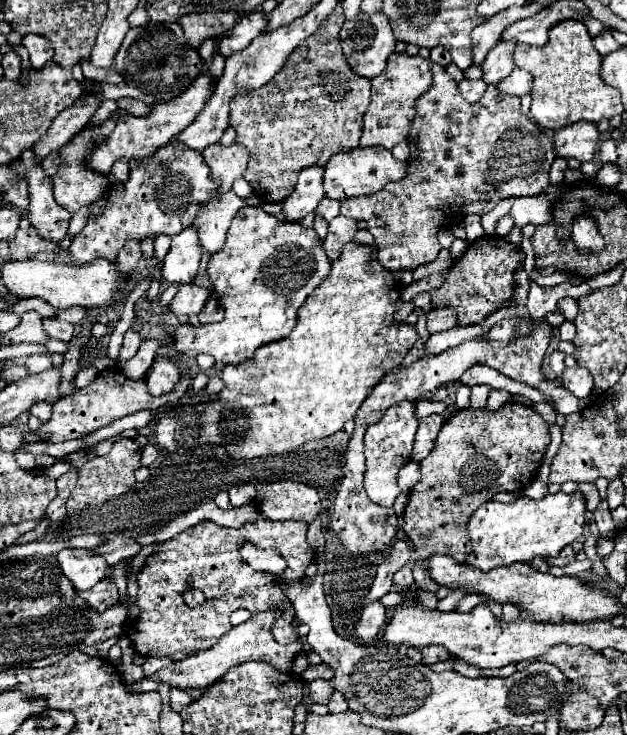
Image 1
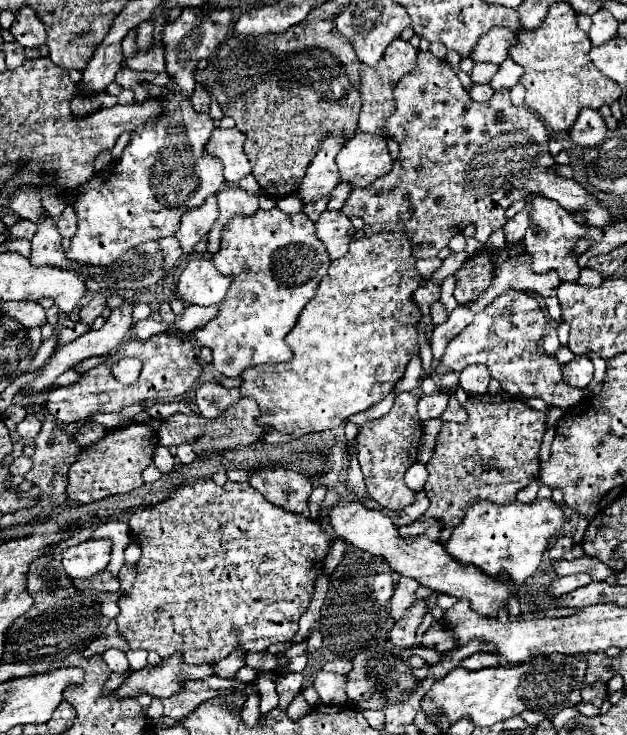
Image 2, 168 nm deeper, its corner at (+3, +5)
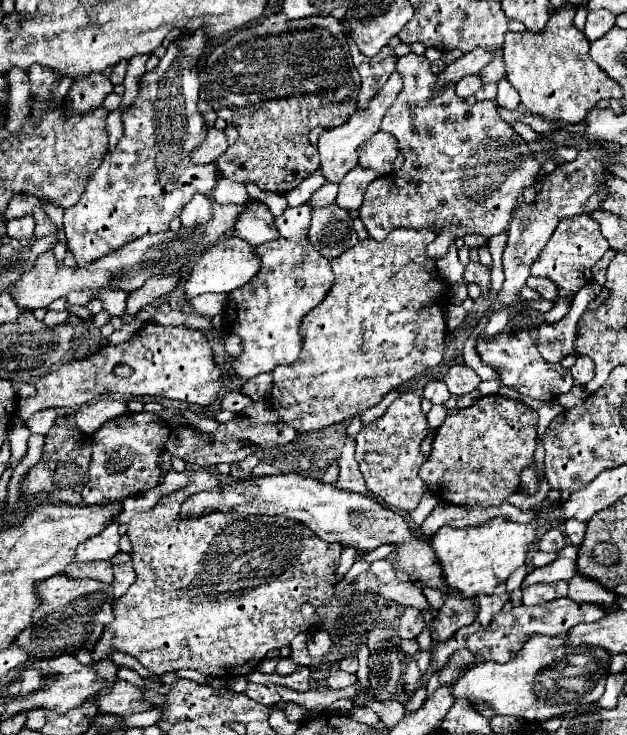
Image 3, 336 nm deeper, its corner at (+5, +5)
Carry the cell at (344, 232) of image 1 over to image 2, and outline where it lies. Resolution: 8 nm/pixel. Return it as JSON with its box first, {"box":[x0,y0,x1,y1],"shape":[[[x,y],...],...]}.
{"box":[314,210,356,260],"shape":[[[324,210],[320,218],[314,222],[314,226],[318,240],[326,246],[332,260],[348,252],[348,244],[354,238],[356,230],[346,214]]]}

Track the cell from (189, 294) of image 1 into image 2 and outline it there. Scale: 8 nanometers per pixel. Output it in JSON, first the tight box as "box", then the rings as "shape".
{"box":[178,258,230,306],"shape":[[[196,258],[188,262],[178,280],[178,296],[186,304],[210,306],[224,298],[228,286],[230,276],[220,274],[212,258]]]}

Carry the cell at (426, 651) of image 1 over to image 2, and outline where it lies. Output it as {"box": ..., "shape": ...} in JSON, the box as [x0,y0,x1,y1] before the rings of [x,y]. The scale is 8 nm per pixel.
{"box":[424,622,456,652],"shape":[[[434,622],[424,634],[424,646],[436,652],[448,652],[456,644],[454,644],[454,636],[450,636],[450,632],[446,632],[446,628],[442,628],[440,622]]]}

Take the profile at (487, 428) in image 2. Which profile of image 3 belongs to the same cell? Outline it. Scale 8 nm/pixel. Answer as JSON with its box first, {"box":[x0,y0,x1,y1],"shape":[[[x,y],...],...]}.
{"box":[420,396,538,510],"shape":[[[482,396],[472,406],[462,408],[458,414],[446,416],[442,426],[436,430],[432,454],[420,468],[420,478],[428,486],[432,494],[436,494],[442,502],[472,510],[480,506],[500,506],[506,498],[520,490],[520,474],[522,470],[534,464],[534,448],[536,448],[536,424],[538,414],[524,402],[510,402],[504,396]]]}

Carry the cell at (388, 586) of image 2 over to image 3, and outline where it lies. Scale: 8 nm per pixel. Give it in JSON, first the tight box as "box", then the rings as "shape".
{"box":[370,558,396,582],"shape":[[[384,558],[384,560],[378,560],[370,566],[370,570],[374,572],[374,576],[378,578],[378,582],[392,582],[396,578],[396,568],[392,564],[390,558]]]}

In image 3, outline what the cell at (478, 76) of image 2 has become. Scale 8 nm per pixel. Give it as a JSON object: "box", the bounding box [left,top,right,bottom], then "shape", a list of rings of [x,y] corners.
{"box":[456,74,482,98],"shape":[[[470,74],[470,76],[464,76],[464,78],[456,84],[456,94],[462,96],[462,98],[472,96],[472,94],[476,94],[476,92],[480,90],[480,86],[482,86],[480,76],[478,76],[478,74]]]}

